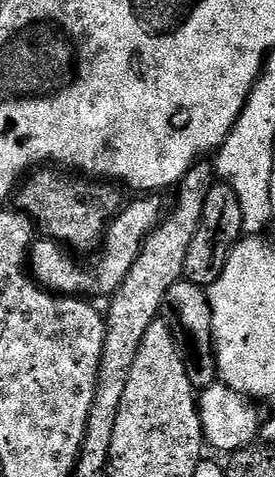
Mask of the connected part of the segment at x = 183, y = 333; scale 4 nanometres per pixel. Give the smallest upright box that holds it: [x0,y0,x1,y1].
[163,278,218,390]

